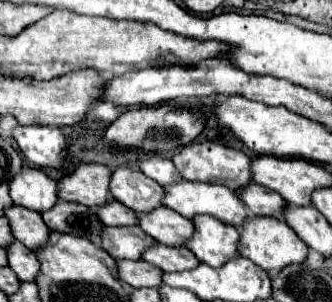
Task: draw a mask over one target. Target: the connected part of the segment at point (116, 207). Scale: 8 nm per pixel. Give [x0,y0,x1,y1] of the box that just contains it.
[95,202,135,226]

